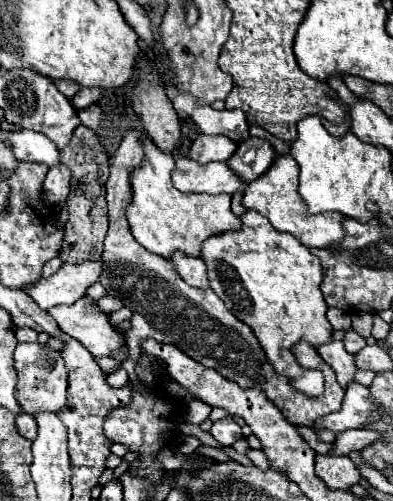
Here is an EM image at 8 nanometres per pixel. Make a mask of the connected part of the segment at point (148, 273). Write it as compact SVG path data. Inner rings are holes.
M131 128L125 132L115 156L109 160L111 174L109 174L109 180L105 182L105 192L107 192L105 198L109 206L109 232L103 242L103 254L101 254L103 272L99 276L99 282L105 286L107 294L121 298L121 302L133 312L129 320L131 328L125 332L125 340L129 346L129 360L123 364L123 368L131 372L135 368L133 362L139 358L139 344L147 338L155 338L157 342L163 342L163 344L175 344L193 360L201 362L207 368L217 370L229 380L243 384L243 388L263 390L267 400L271 400L291 424L301 424L311 428L313 420L317 420L319 416L339 410L345 390L339 386L339 382L335 380L335 372L327 368L325 360L317 354L315 348L311 348L307 342L301 342L293 348L293 354L303 368L317 368L325 376L323 396L311 400L311 398L305 398L303 394L297 394L285 376L279 376L273 372L251 328L247 328L247 324L237 320L211 288L207 290L191 288L177 274L171 260L163 260L161 256L147 252L131 236L125 210L131 202L129 174L131 170L143 164L143 156L145 156L139 136L141 136L139 128ZM247 358L249 358L249 364L247 364Z

